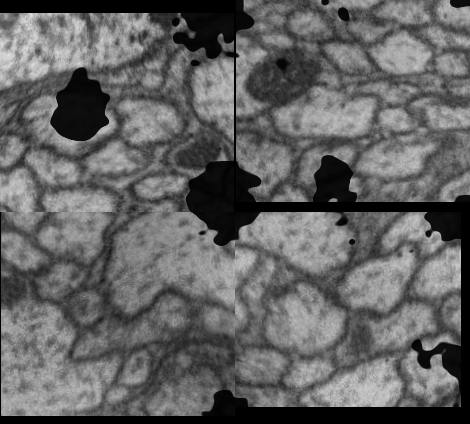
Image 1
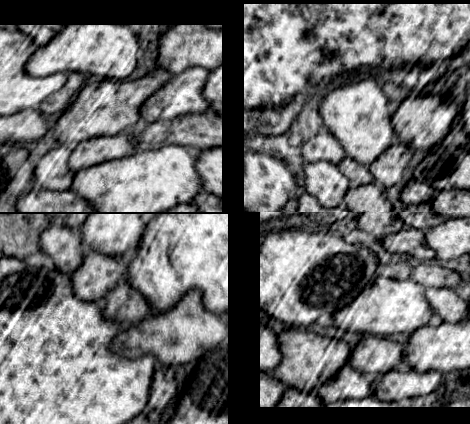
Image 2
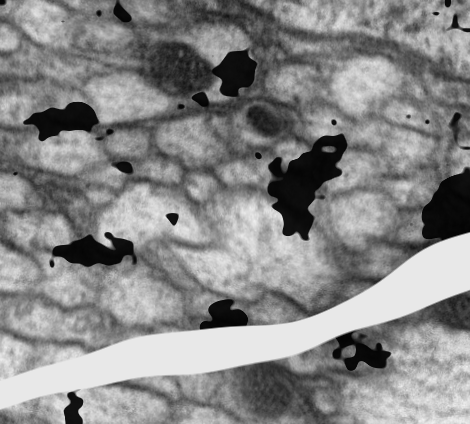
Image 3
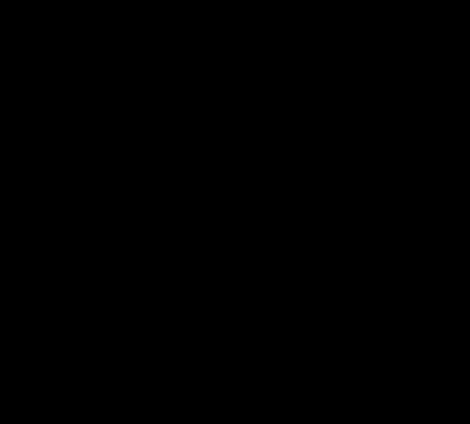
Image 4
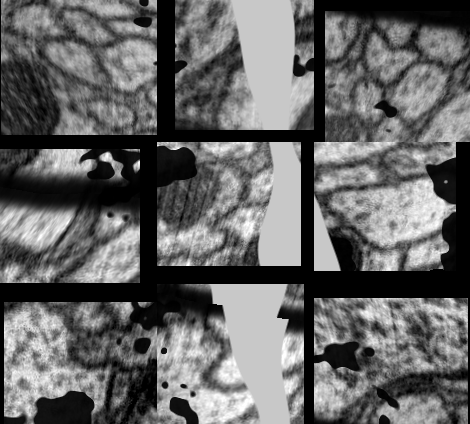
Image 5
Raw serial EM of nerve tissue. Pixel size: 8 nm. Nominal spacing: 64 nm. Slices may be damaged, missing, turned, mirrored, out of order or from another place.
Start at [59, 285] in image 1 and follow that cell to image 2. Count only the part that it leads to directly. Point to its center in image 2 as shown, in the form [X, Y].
[95, 278]

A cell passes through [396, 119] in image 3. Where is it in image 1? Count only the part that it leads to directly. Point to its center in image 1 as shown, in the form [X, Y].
[6, 151]

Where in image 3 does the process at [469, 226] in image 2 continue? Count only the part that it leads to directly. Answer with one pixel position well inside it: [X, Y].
[47, 22]

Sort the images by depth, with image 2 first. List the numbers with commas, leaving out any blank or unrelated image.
2, 5, 3, 1

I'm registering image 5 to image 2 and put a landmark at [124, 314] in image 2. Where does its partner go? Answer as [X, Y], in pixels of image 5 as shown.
[97, 321]

